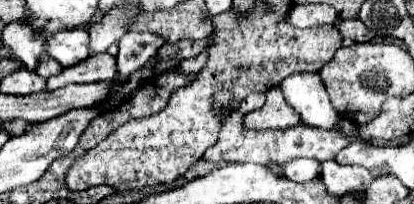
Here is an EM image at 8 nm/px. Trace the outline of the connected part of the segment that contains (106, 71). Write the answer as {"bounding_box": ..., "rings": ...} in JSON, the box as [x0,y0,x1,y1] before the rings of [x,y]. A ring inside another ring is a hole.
{"bounding_box":[46,53,118,89],"rings":[[[102,53],[102,55],[92,55],[84,59],[82,63],[76,63],[74,67],[66,67],[60,75],[50,77],[46,89],[58,89],[70,83],[98,83],[98,81],[112,81],[118,75],[116,67],[116,57]]]}

